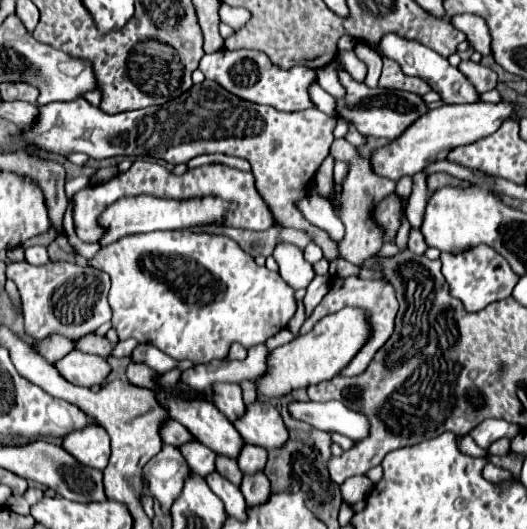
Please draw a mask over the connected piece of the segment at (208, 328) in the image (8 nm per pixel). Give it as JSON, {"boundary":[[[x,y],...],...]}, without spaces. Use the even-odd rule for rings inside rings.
{"boundary":[[[181,230],[125,236],[101,248],[91,260],[87,260],[87,264],[107,272],[111,278],[111,324],[119,340],[135,338],[141,344],[149,342],[175,360],[193,360],[201,364],[215,358],[227,358],[233,342],[239,342],[245,348],[265,344],[267,338],[287,328],[297,310],[295,294],[279,272],[257,266],[253,256],[243,252],[235,240],[219,234]]]}

